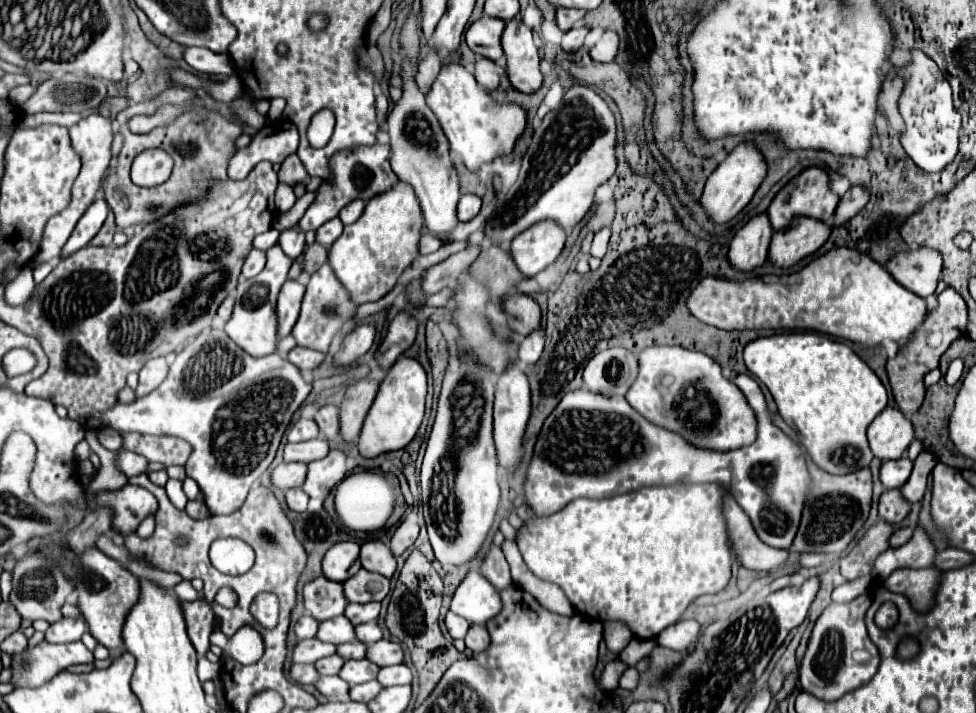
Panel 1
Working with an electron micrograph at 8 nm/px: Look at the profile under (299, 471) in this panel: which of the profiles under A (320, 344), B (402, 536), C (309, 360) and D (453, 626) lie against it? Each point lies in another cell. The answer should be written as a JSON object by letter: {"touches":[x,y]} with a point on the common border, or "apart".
{"A":"apart","B":"apart","C":"apart","D":"apart"}

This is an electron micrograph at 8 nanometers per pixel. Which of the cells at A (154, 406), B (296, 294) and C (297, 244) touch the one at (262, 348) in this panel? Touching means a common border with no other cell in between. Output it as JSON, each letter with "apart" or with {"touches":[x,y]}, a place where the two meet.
{"A":{"touches":[241,347]},"B":{"touches":[275,307]},"C":{"touches":[284,252]}}

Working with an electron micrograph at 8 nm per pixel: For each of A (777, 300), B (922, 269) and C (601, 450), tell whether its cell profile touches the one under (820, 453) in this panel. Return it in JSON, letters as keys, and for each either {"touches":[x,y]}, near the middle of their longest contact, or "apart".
{"A":{"touches":[800,330]},"B":"apart","C":{"touches":[753,377]}}

